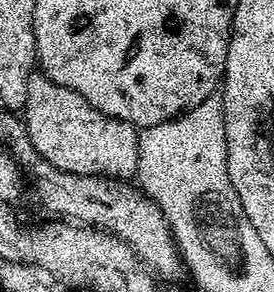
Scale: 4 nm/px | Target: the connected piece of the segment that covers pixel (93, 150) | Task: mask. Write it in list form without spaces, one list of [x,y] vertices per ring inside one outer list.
[[[32,74],[29,78],[25,123],[37,154],[57,166],[57,170],[125,181],[130,181],[138,173],[139,132],[135,125],[101,114],[101,110],[89,106],[81,94],[57,86],[57,82],[45,74]]]

